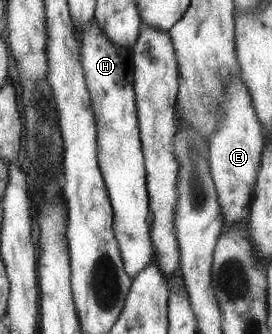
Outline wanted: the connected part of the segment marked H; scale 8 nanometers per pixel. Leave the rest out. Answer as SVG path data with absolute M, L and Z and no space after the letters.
M95 21L82 24L77 34L80 62L96 131L96 158L100 174L112 207L112 230L120 249L123 269L134 280L153 259L153 244L149 238L149 206L145 185L145 168L138 132L133 71L126 48L114 46Z

